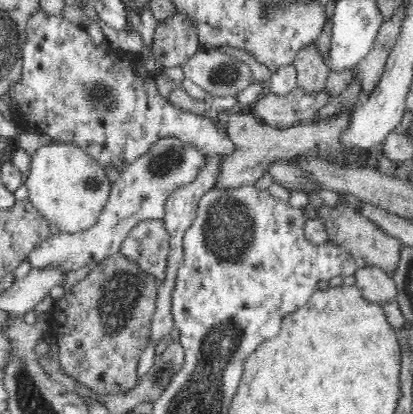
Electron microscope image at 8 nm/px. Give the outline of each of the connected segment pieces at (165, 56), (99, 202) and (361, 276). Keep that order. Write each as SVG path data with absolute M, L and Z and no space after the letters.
M176 12L171 19L160 23L152 36L150 50L156 64L166 69L182 66L202 48L198 44L198 33L185 22L184 15Z
M55 139L31 155L26 188L34 208L60 231L80 232L96 222L108 200L111 184L106 171L83 148Z
M368 264L362 268L358 267L355 272L355 279L355 285L367 300L384 305L397 296L397 286L393 277L379 266Z

